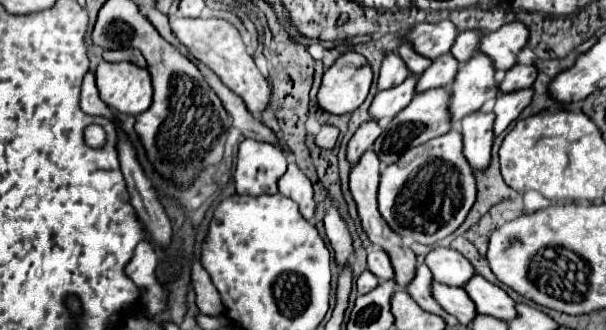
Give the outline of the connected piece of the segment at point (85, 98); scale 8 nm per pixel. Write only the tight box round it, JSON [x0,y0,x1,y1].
[80,72,114,120]

